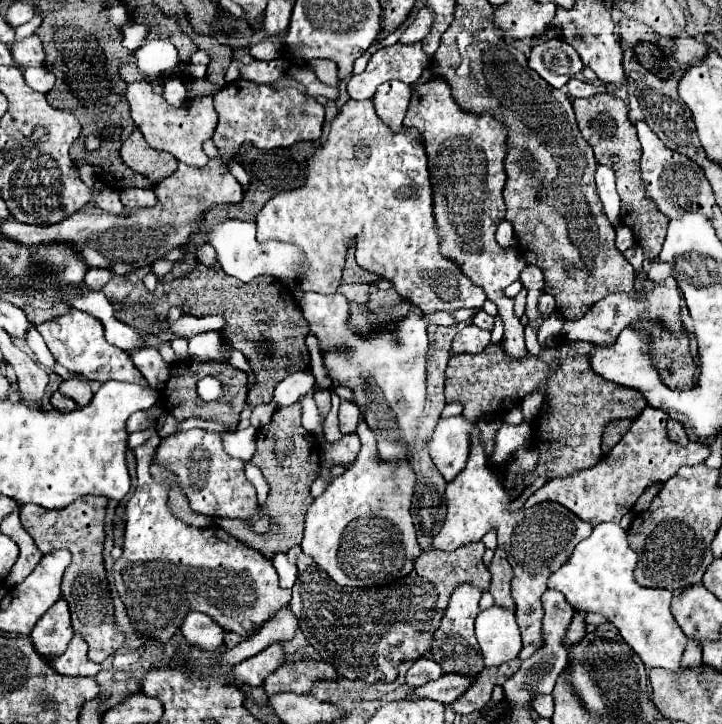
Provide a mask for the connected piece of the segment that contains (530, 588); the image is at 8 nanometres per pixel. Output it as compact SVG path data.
M473 425L471 429L469 461L465 469L451 483L447 483L445 501L447 501L447 517L441 527L441 533L433 539L433 549L453 551L459 545L465 545L469 541L479 541L491 529L497 531L499 547L505 549L507 561L513 569L511 595L515 599L515 617L523 637L523 649L519 653L519 659L531 657L531 653L543 643L541 641L541 619L543 619L541 595L547 591L547 579L553 571L557 571L561 565L569 561L575 545L587 539L593 527L555 501L551 503L543 501L529 509L521 507L511 511L509 507L513 499L507 497L507 491L503 491L501 481L487 467L487 457L485 457L485 449L483 449L481 433L477 425Z

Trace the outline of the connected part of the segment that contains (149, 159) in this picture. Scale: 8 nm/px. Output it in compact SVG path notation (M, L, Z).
M135 129L129 135L119 153L127 167L131 167L135 173L141 173L151 183L159 183L163 177L171 175L177 169L175 157L171 157L165 151L151 149L145 143L145 137L143 133L139 133L139 129Z

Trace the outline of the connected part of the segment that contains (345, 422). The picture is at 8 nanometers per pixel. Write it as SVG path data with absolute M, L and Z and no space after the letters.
M341 401L339 407L339 429L341 433L353 433L359 425L361 413L353 401Z

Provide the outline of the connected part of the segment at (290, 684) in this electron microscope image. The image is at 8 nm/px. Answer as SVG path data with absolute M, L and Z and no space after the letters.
M301 659L301 661L285 661L277 671L273 671L265 681L263 689L273 693L311 693L313 685L317 681L337 681L339 675L335 673L333 665L327 665L325 661L315 659Z

